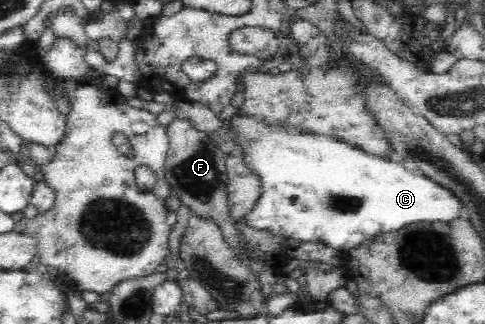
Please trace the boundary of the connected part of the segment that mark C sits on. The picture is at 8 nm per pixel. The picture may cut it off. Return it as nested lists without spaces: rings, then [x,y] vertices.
[[[235,117],[234,134],[242,142],[251,169],[262,178],[261,196],[242,218],[241,224],[247,228],[269,231],[295,241],[324,242],[343,252],[369,244],[381,234],[394,233],[411,224],[451,224],[463,217],[464,203],[451,189],[436,183],[425,173],[408,171],[399,159],[365,154],[363,150],[351,148],[345,142],[328,136],[266,126],[257,118]]]

